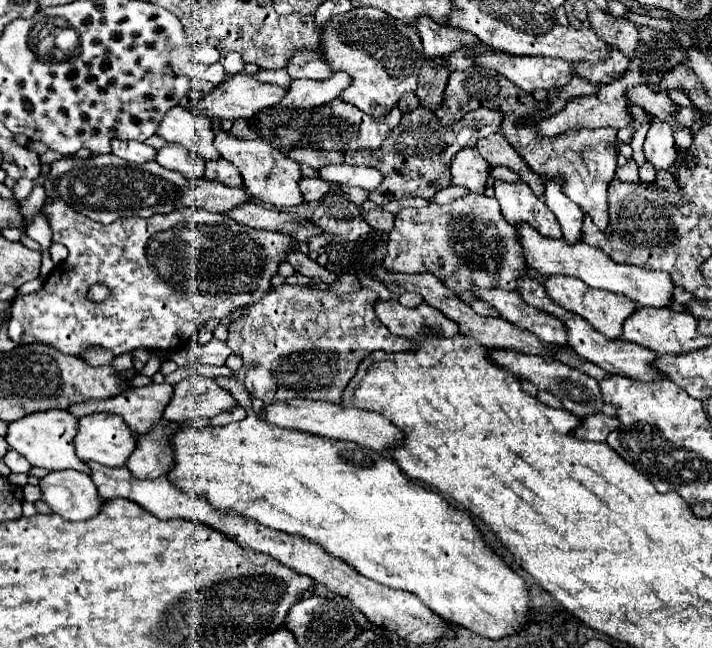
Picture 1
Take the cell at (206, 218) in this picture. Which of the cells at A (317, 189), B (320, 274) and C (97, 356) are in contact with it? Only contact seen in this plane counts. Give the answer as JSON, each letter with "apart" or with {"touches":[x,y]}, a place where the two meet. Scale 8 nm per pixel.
{"A":"apart","B":{"touches":[290,253]},"C":{"touches":[100,347]}}

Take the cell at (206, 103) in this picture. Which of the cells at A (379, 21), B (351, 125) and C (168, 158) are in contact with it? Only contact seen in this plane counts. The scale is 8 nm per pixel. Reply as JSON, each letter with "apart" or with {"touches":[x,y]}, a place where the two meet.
{"A":"apart","B":{"touches":[265,108]},"C":"apart"}

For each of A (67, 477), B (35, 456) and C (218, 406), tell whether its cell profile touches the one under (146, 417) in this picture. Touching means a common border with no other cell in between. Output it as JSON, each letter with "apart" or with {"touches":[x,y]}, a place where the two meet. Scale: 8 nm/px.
{"A":"apart","B":{"touches":[73,414]},"C":{"touches":[167,403]}}

